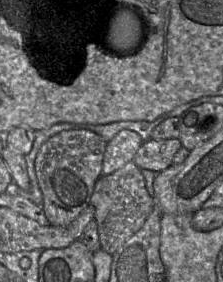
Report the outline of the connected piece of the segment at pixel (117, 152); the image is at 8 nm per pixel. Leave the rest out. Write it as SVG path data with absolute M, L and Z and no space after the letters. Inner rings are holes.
M124 129L118 132L106 143L102 175L112 174L128 162L133 162L142 142L141 137L132 130Z

